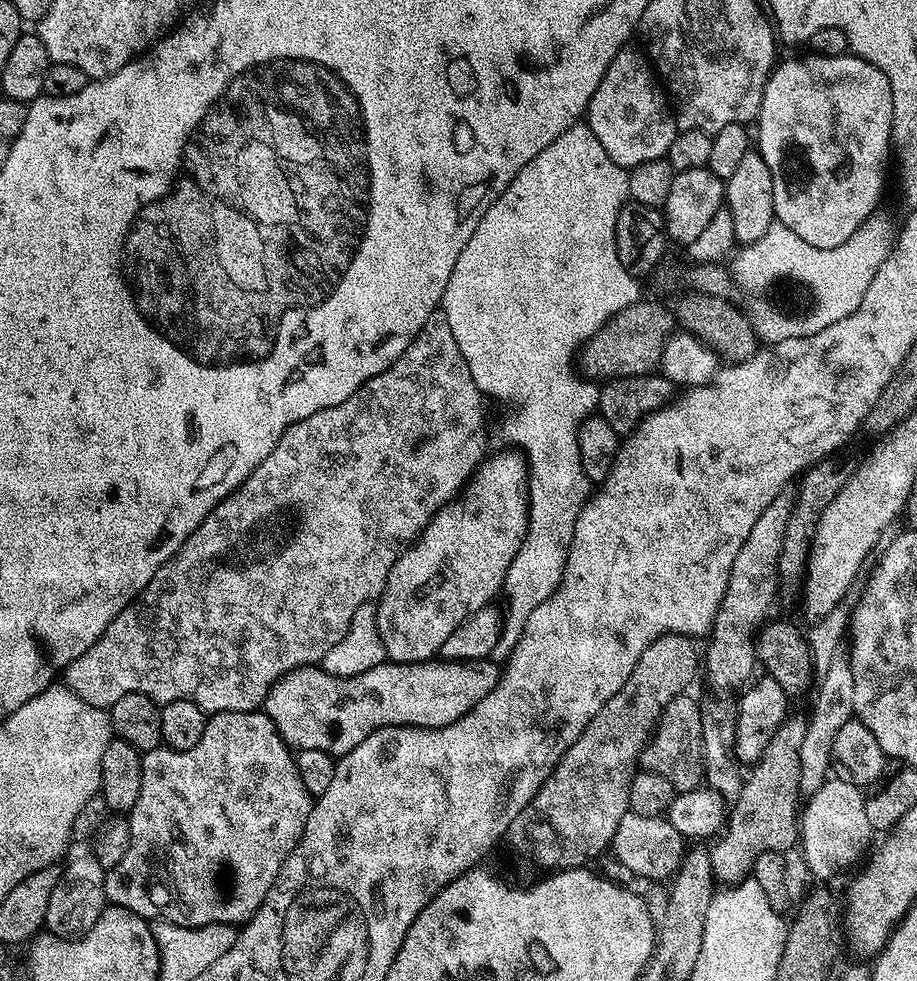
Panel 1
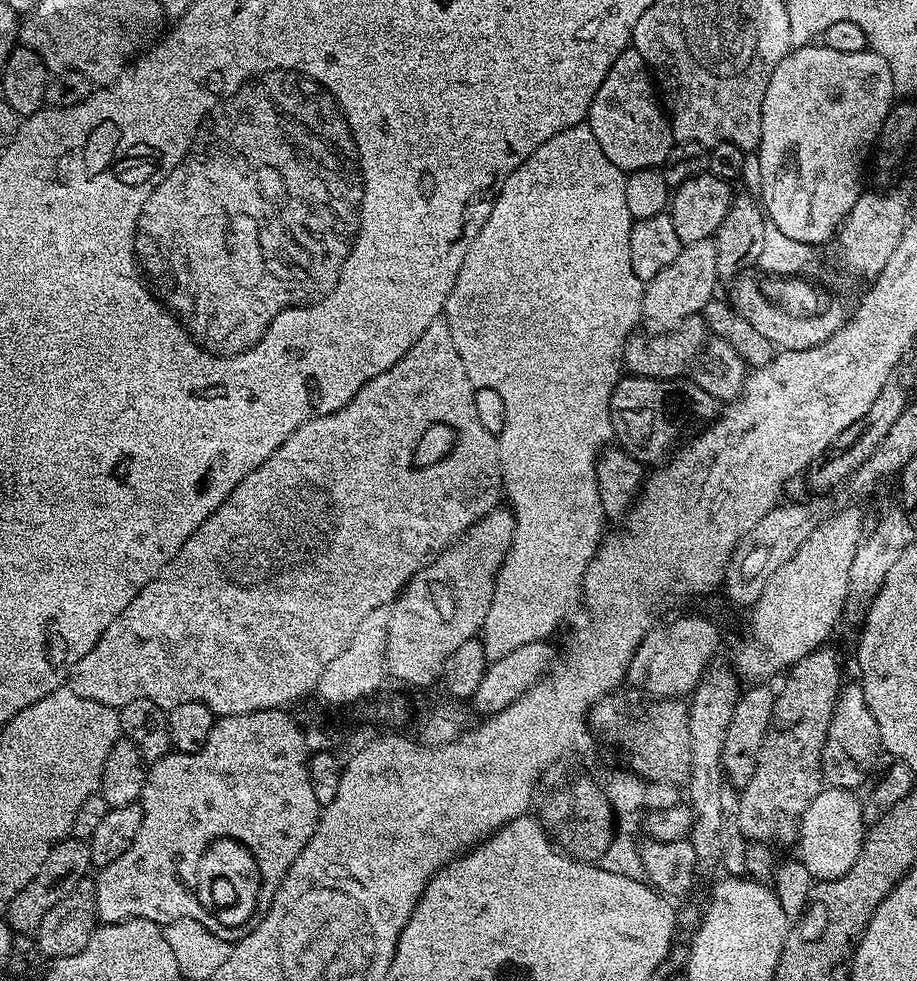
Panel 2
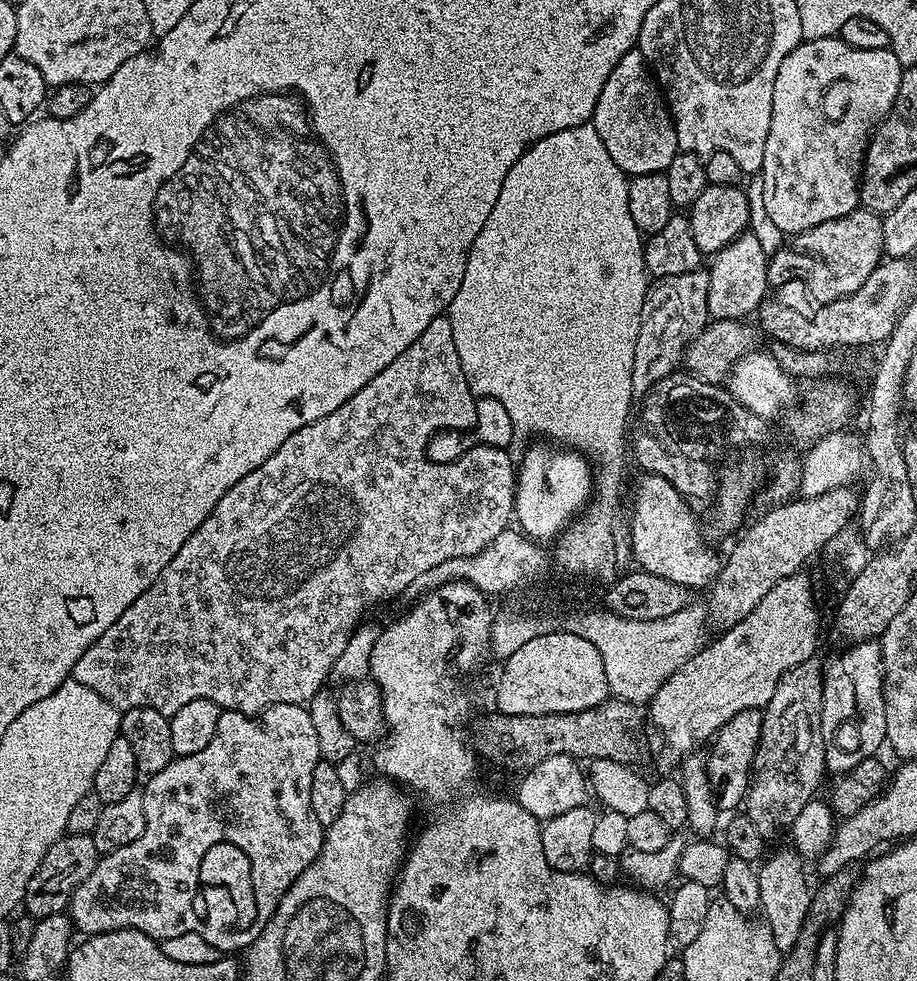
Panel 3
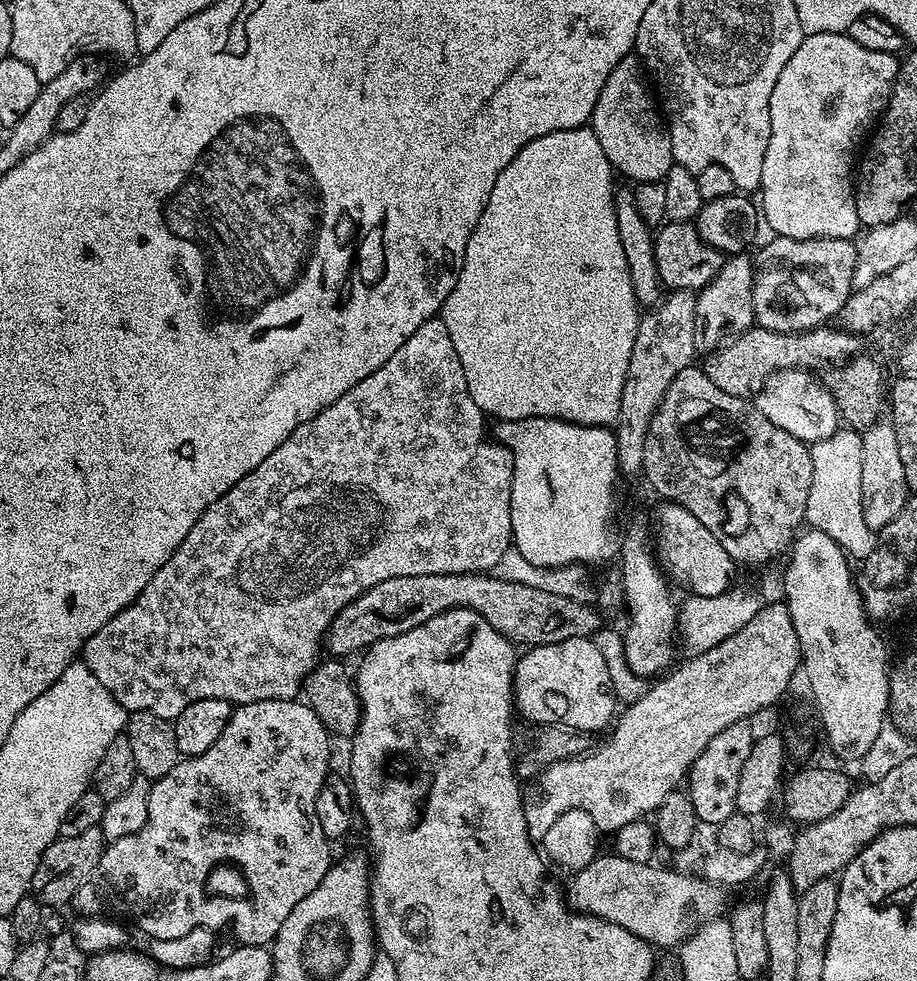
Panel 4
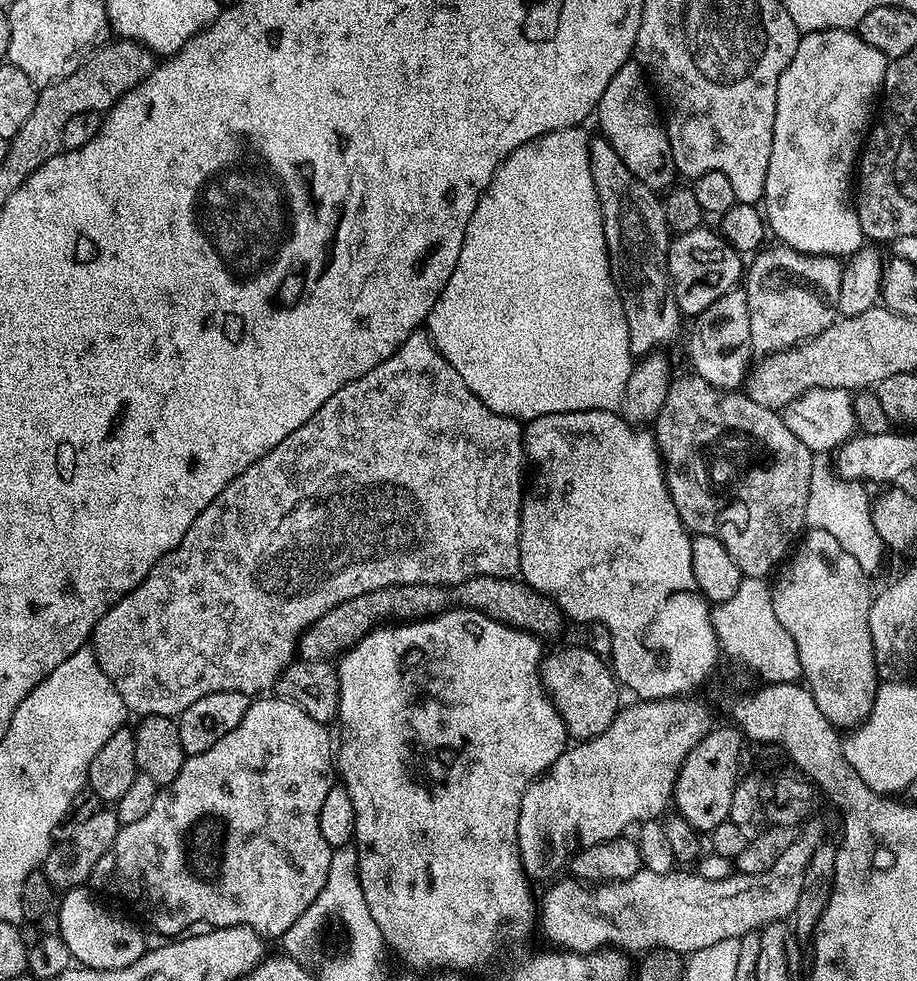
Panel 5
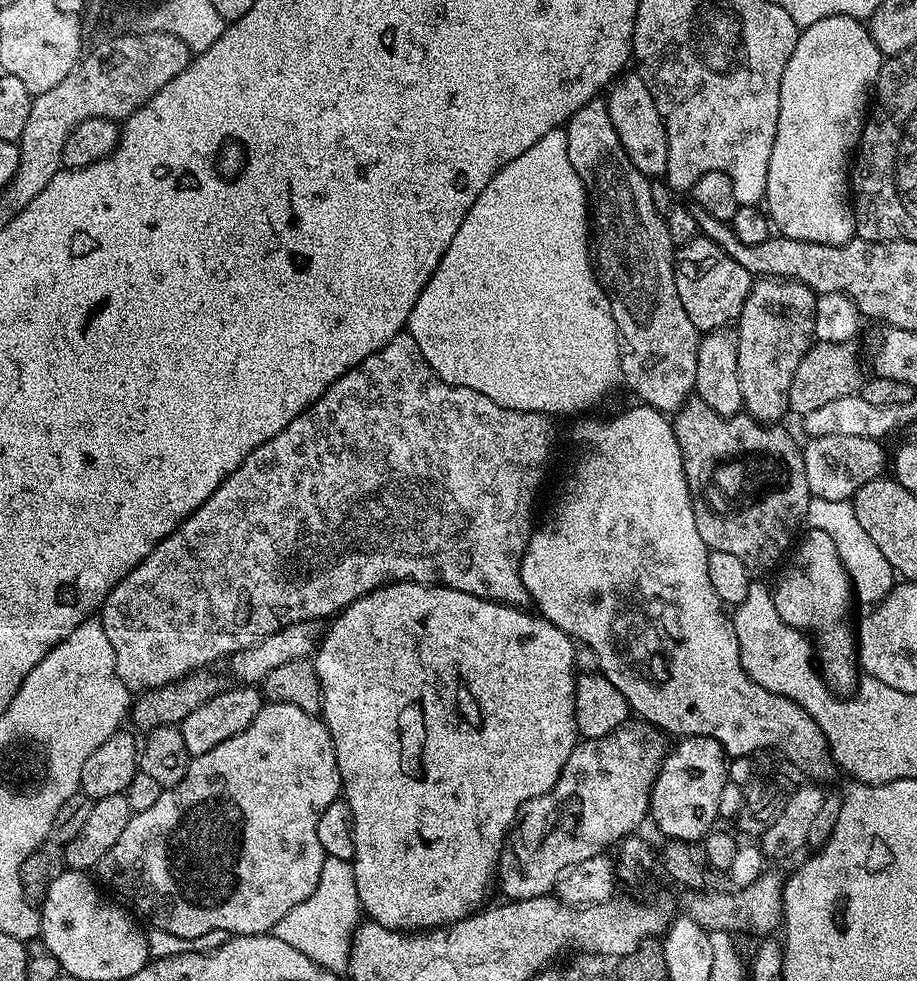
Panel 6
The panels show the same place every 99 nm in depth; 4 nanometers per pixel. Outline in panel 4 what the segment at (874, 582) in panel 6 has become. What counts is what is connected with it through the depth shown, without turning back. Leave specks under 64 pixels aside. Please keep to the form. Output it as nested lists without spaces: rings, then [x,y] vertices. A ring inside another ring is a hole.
[[[844,426],[830,434],[830,438],[822,438],[817,444],[811,445],[812,477],[804,511],[805,521],[813,529],[834,538],[836,545],[856,562],[863,562],[878,543],[877,533],[872,531],[863,517],[862,440],[859,431],[852,431],[851,428]]]

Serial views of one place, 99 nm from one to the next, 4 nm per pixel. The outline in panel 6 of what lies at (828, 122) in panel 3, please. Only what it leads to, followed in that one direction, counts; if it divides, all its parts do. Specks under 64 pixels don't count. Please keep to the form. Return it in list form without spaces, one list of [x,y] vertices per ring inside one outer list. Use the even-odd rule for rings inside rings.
[[[852,16],[822,18],[818,22],[814,22],[814,26],[801,31],[798,42],[794,46],[794,54],[790,54],[790,62],[786,62],[786,70],[782,70],[778,130],[774,134],[774,150],[770,154],[770,170],[766,174],[766,190],[764,191],[766,211],[779,235],[806,242],[818,242],[819,244],[845,244],[847,240],[856,236],[856,217],[852,215],[852,201],[850,199],[850,165],[853,163],[854,153],[860,143],[860,136],[864,132],[866,109],[869,107],[870,97],[876,86],[881,63],[880,51],[878,46],[874,46],[874,38],[870,38],[867,23],[855,20]]]

